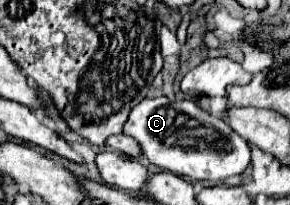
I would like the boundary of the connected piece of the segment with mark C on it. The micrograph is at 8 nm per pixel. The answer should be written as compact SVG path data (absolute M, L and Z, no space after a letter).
M165 96L145 98L131 110L123 132L141 144L143 156L151 164L179 176L189 176L191 180L221 182L229 176L241 176L251 164L247 140L243 140L227 122L201 110L191 100L171 102Z

